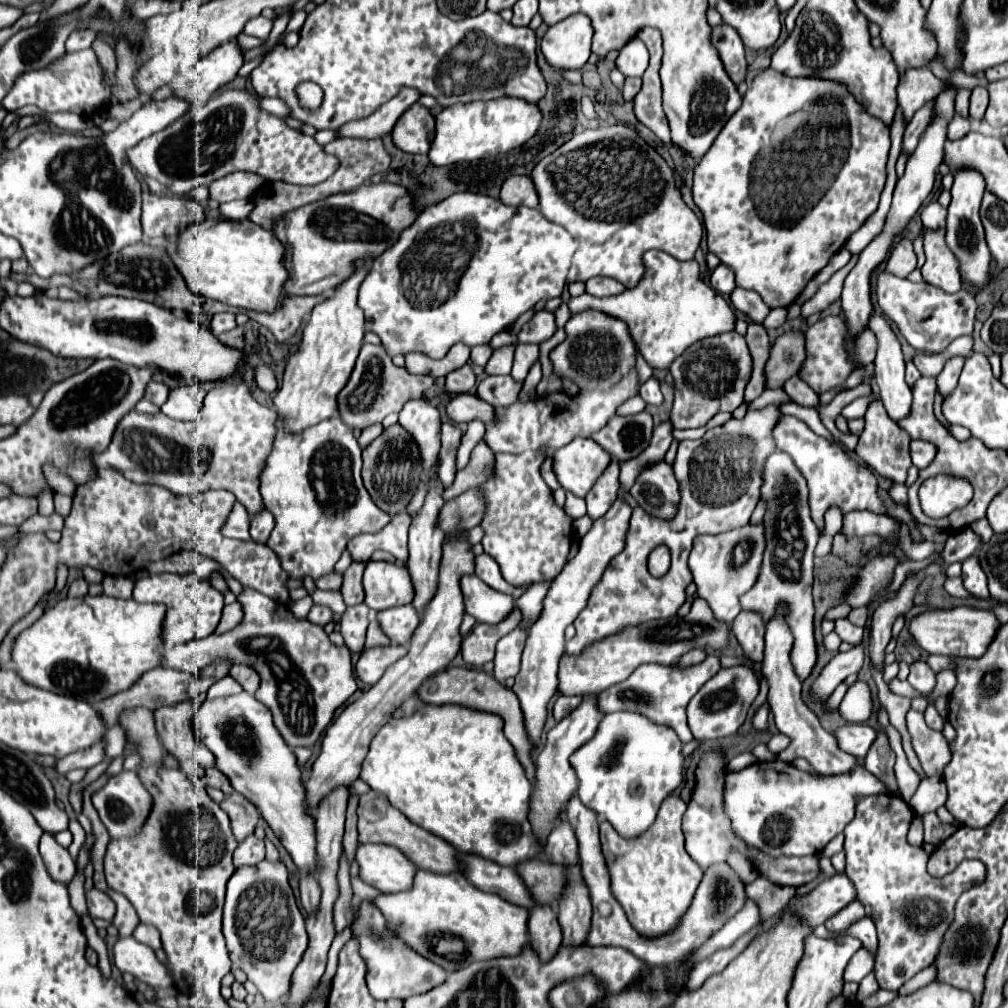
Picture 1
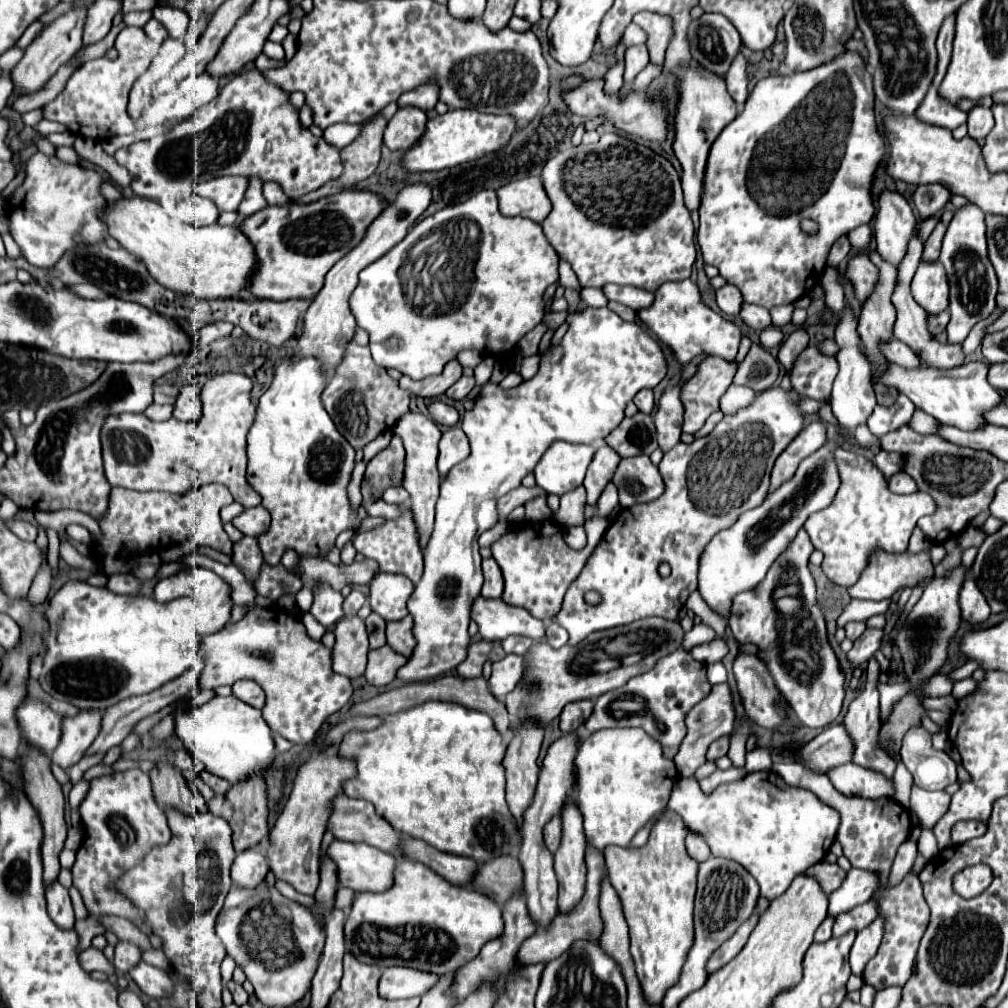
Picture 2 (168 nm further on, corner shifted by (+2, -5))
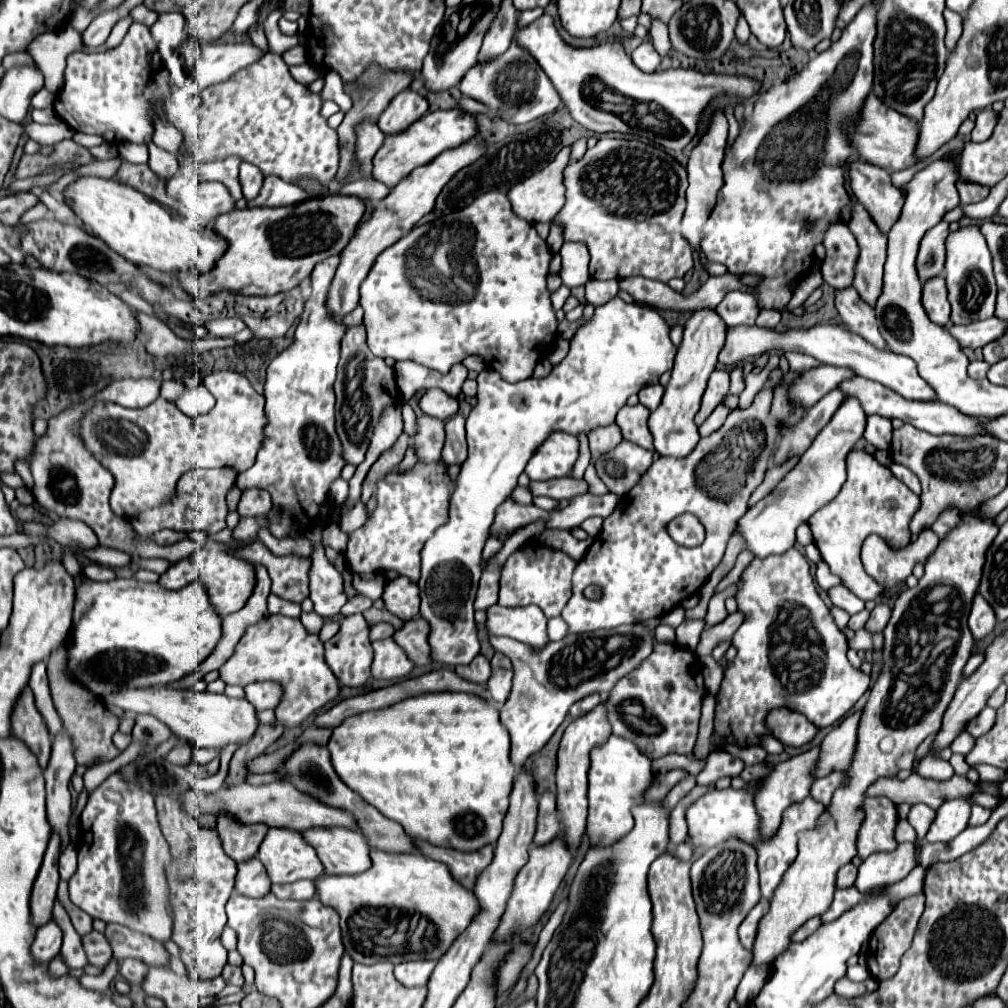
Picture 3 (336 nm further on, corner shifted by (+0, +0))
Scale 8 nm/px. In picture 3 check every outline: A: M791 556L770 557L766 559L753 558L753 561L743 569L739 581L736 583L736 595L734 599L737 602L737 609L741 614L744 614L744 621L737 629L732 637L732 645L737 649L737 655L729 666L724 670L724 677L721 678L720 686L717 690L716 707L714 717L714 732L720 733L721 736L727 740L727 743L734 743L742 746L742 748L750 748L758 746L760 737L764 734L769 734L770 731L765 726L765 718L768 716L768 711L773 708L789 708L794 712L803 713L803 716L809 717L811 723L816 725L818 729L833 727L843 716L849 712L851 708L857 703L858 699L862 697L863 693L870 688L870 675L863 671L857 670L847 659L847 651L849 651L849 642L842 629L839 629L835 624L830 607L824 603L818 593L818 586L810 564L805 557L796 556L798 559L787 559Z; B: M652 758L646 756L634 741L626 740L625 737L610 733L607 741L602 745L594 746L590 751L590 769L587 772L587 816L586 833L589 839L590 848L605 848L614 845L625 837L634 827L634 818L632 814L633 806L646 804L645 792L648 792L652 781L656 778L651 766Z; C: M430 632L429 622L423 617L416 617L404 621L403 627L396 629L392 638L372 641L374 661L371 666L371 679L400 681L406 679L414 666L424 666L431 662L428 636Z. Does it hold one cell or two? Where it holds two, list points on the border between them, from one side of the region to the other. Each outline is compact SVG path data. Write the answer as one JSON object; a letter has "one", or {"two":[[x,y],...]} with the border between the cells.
{"A":"one","B":"one","C":{"two":[[392,637],[403,651],[414,665]]}}

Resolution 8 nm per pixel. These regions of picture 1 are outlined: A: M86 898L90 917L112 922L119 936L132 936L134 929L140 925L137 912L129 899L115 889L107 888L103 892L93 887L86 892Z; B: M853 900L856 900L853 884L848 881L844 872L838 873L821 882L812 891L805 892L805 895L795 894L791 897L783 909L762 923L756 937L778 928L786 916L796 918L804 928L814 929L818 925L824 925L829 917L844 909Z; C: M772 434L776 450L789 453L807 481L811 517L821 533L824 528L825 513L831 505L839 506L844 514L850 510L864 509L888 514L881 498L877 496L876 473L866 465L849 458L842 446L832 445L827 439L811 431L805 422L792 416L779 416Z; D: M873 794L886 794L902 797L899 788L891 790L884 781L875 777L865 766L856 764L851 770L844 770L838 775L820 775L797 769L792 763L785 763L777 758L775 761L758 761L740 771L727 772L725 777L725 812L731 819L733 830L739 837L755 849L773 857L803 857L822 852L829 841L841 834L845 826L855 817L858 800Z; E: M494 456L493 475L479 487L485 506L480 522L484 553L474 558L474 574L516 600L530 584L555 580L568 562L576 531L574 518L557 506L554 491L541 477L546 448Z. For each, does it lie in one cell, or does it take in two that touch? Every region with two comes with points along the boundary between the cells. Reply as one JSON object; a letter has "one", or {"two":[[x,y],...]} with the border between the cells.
{"A":{"two":[[103,892],[115,906],[112,921]]},"B":"one","C":"one","D":"one","E":{"two":[[484,553],[492,558],[500,574],[508,582],[528,585]]}}

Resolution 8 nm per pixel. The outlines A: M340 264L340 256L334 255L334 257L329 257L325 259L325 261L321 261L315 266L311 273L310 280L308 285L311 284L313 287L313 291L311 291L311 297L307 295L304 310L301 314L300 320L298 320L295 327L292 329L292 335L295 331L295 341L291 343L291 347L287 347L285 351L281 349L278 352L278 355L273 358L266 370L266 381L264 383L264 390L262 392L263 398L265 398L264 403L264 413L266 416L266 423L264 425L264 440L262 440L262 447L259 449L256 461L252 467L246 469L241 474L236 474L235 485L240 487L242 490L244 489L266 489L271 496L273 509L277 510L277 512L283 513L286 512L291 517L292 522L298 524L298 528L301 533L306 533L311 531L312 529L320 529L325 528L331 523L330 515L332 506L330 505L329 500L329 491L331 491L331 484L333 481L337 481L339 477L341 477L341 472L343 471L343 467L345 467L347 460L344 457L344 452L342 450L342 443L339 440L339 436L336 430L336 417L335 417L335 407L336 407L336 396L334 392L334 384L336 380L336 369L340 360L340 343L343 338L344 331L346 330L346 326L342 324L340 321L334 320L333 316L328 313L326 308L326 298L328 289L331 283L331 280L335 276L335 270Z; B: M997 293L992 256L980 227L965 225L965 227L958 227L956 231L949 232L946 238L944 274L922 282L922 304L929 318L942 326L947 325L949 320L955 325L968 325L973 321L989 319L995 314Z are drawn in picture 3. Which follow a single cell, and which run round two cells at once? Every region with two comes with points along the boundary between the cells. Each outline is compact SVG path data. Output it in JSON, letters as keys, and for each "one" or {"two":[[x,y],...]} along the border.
{"A":"one","B":{"two":[[943,275],[950,305],[950,319]]}}

